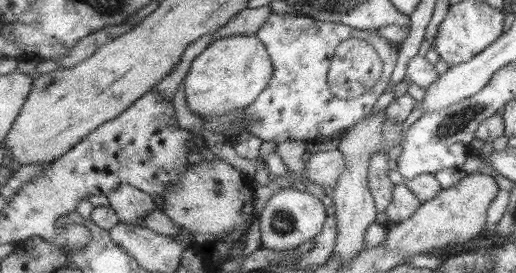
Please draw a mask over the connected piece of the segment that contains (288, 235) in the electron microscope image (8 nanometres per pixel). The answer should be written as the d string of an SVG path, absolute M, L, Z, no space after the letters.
M294 187L278 189L268 201L265 211L258 217L262 246L278 251L296 250L304 242L312 241L323 234L328 217L324 202L308 190L302 191Z

